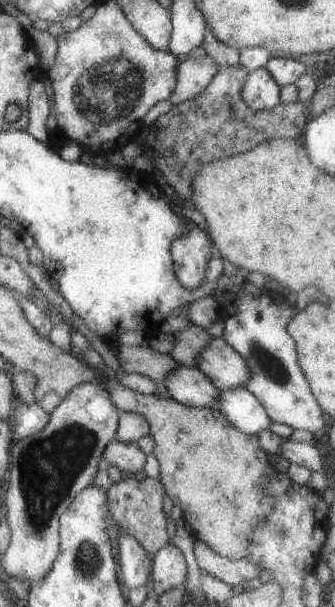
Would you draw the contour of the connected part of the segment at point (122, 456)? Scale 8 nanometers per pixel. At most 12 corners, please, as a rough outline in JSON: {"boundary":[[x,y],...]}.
{"boundary":[[112,439],[100,462],[116,467],[122,476],[143,468],[146,454],[136,443]]}

